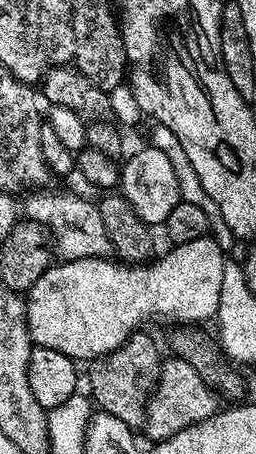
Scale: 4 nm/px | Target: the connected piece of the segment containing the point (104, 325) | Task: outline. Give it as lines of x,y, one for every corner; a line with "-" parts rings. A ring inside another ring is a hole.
174,244
172,250
178,256
186,252
186,273
182,280
182,305
179,308
153,308
150,304
137,304
134,299
150,300
162,292
162,264
158,258
135,266
125,262
113,264
113,259
101,256
85,256
79,260
58,262
51,266
25,293
26,302
26,325
30,331
30,339
37,347
48,350
60,350
69,360
75,362
93,362
99,356
106,356
133,334
139,331
149,320
171,320
174,326
198,326
201,320
213,321
218,314
217,306
210,306
210,300
220,300
220,282
212,280
218,276
218,266
212,266
208,260
206,244

